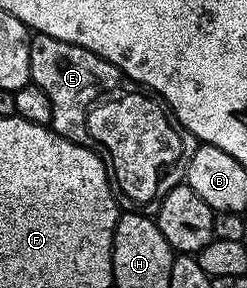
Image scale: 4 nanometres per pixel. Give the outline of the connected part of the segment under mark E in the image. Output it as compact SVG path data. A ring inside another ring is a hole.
M35 33L31 37L28 64L30 65L30 82L44 88L48 100L52 100L52 120L50 121L52 129L60 136L90 150L90 138L84 132L82 118L92 118L94 136L100 138L100 142L104 142L114 156L114 164L112 168L106 170L106 175L110 177L110 187L119 207L128 204L128 212L131 214L157 215L158 203L162 201L162 198L168 196L172 188L183 185L188 160L192 160L190 150L188 154L182 156L182 148L186 148L186 140L178 140L172 134L174 126L168 124L168 118L162 118L162 114L154 106L158 95L133 82L120 68L116 68L108 60L88 52L88 48L80 48L64 40L56 40L47 34Z

